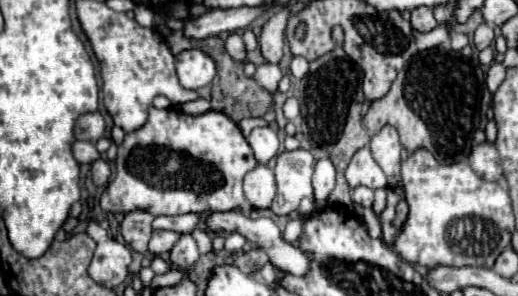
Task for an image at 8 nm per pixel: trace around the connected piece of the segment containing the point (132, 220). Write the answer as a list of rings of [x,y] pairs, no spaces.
[[[134,209],[120,223],[120,233],[124,241],[138,253],[148,251],[148,241],[152,235],[152,219],[154,215],[148,213],[146,209]]]

